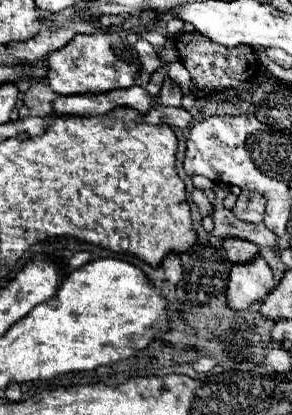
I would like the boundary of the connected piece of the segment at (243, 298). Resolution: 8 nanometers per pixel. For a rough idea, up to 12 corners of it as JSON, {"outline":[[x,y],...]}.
{"outline":[[261,256],[233,264],[229,306],[245,310],[273,288]]}

